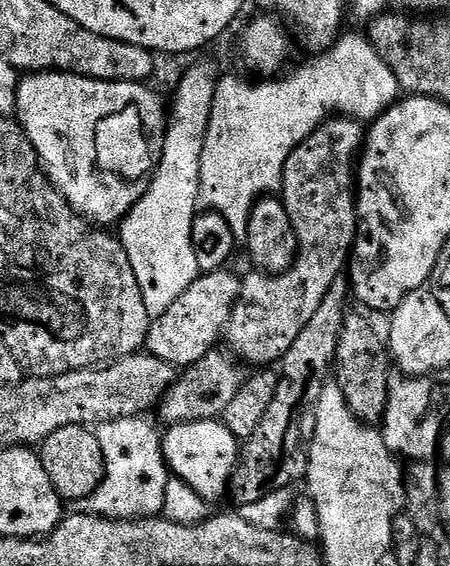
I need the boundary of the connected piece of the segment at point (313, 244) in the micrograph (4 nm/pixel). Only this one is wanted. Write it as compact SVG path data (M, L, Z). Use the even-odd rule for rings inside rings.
M333 116L320 123L286 160L282 176L282 201L290 216L292 230L298 236L298 252L294 264L284 274L266 274L251 272L243 275L240 298L232 309L226 331L227 349L237 359L245 363L257 362L260 368L279 363L284 354L298 340L302 328L310 324L318 304L330 292L330 284L345 273L350 262L352 245L356 243L356 176L358 173L358 155L361 153L366 137L366 130L357 119L347 116Z

